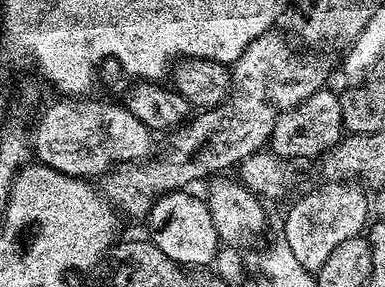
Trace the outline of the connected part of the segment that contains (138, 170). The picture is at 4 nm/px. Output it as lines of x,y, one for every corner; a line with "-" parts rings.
268,33
257,37
251,44
245,49
245,53
241,53
241,57
236,63
231,67
231,82
233,84
233,90
230,95
227,96
225,102
221,105
210,109
203,109
198,112
190,121
183,124
178,131
170,132
169,138
171,139
167,143
167,148
160,153
159,156
156,154
154,157
148,158
146,161
136,161
130,165
119,165
114,169
108,170
106,174
102,176
101,179
101,190
104,195
107,196
107,202
111,204
112,208
116,212
128,215
131,219
143,219
146,220
151,214
151,207
154,205
155,200
161,195
168,195
170,191
181,191
190,188
192,185
190,183
195,183
198,179
203,179
202,181
210,180
212,177
218,176
220,173
227,173
230,169
238,168
239,164
243,163
248,157
253,153
264,150
270,144
271,141
271,131
275,128
275,122
279,119
283,112
293,109
301,101
305,101
309,97
313,97
313,93
324,90
328,86
327,78
331,75
331,63
327,59
322,59
322,54
319,53
307,53
311,55
302,55
299,51
291,51
291,47
282,39
281,36
275,35
276,33

